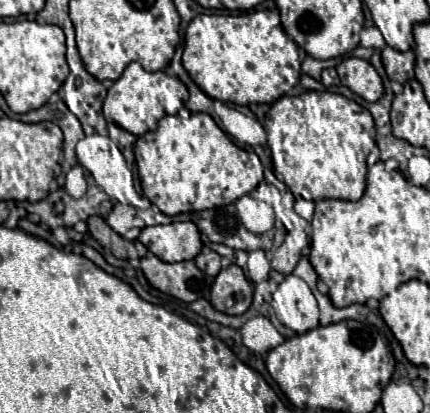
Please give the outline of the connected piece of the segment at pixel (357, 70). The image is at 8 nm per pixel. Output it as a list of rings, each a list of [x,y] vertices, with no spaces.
[[[355,56],[345,58],[337,66],[337,74],[351,92],[365,98],[367,102],[375,102],[383,94],[383,82],[367,60],[361,60]]]

